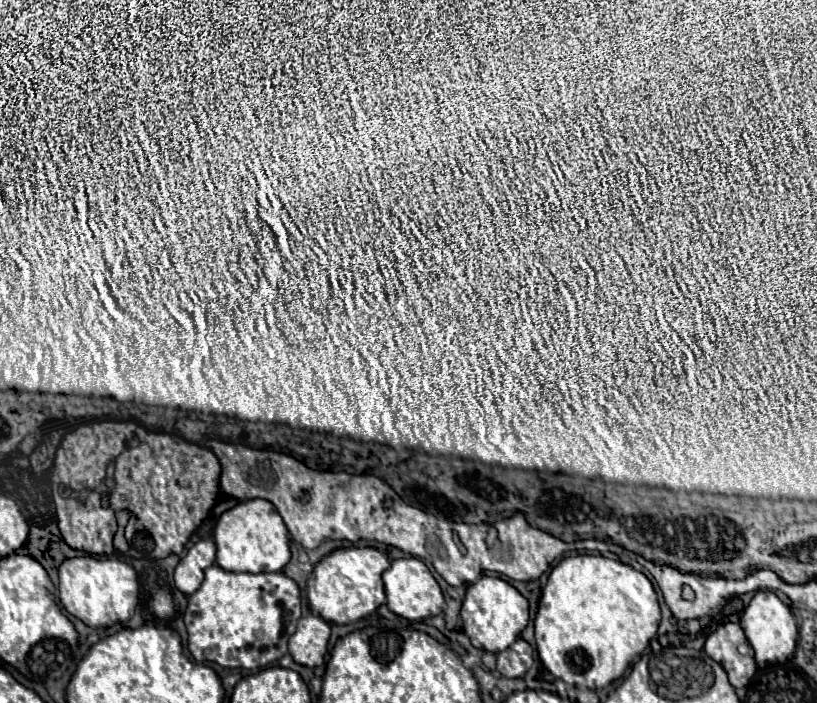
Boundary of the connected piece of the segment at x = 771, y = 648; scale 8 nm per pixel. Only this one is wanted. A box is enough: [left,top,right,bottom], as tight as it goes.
[740,590,798,662]

